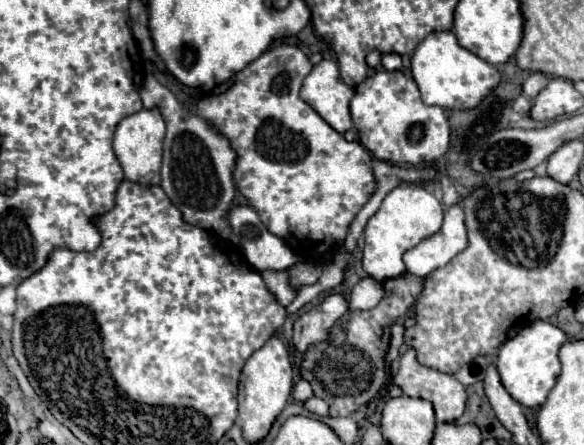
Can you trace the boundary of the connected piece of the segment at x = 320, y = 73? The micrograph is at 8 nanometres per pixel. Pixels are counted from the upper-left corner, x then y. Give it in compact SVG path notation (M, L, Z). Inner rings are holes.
M321 60L313 66L299 96L339 134L351 130L349 102L353 98L353 88L341 80L339 68L333 60Z

